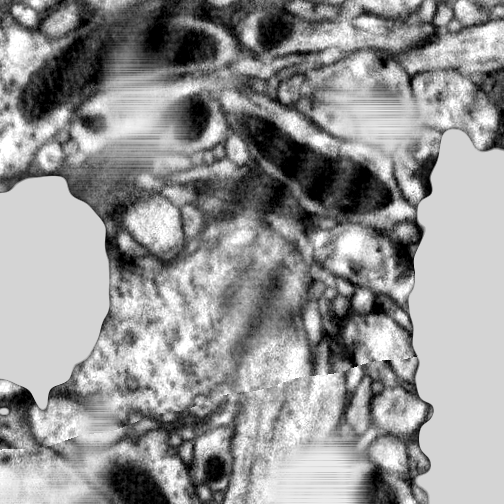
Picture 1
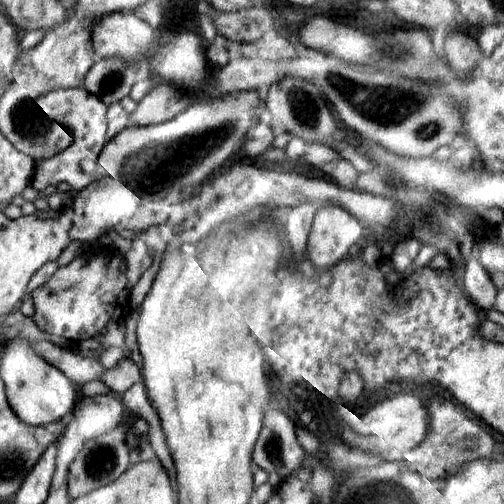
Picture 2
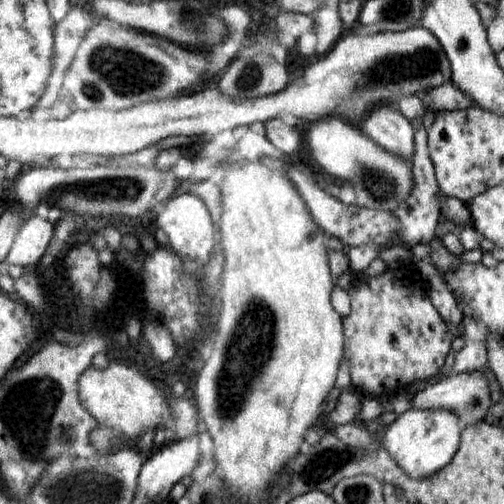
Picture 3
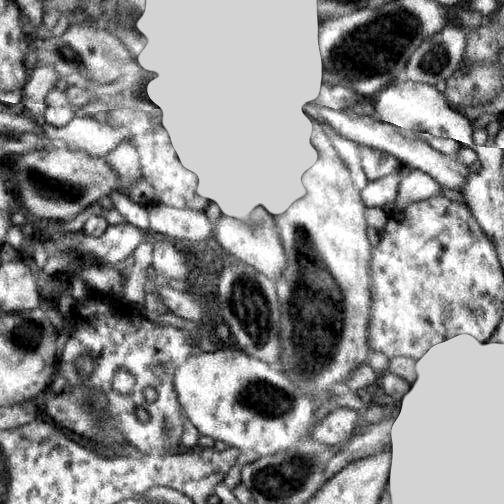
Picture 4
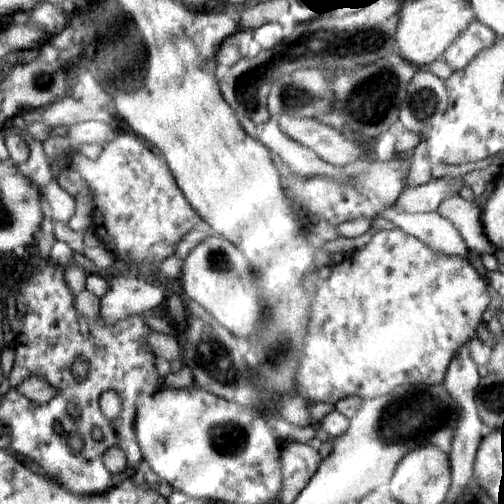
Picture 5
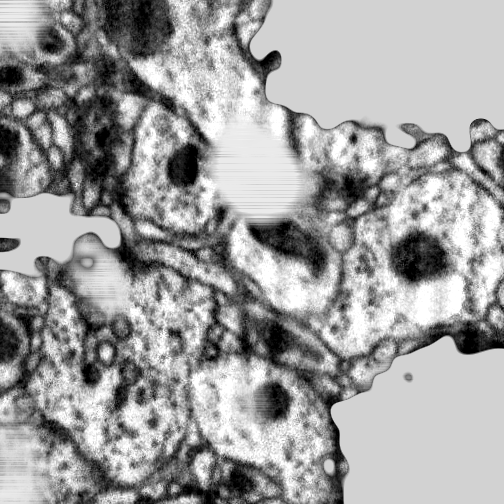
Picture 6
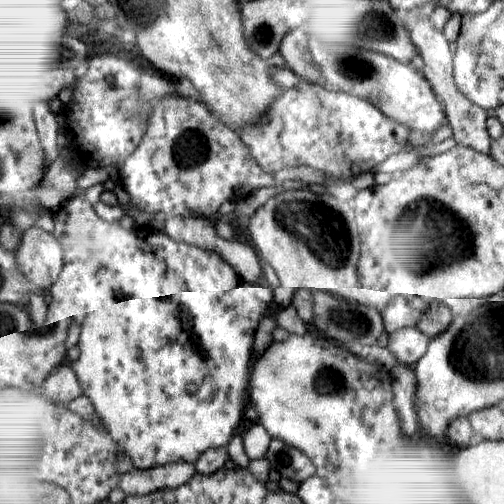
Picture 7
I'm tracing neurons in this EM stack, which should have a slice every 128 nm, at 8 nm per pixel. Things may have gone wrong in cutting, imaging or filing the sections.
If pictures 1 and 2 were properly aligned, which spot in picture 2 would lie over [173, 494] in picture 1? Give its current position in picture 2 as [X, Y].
[307, 476]

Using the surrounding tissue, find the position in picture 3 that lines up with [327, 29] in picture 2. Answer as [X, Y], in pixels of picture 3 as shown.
[222, 13]

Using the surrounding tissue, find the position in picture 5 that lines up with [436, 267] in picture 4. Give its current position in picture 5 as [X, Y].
[391, 314]

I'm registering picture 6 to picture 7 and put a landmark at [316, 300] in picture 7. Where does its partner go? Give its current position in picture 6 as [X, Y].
[268, 322]

